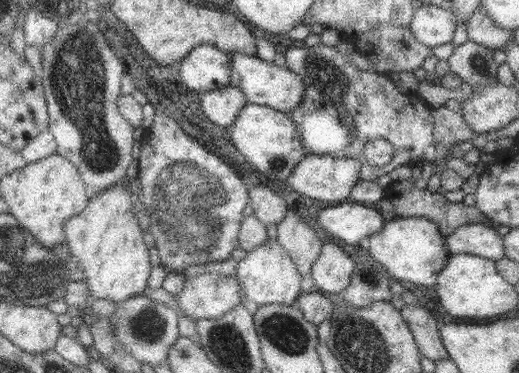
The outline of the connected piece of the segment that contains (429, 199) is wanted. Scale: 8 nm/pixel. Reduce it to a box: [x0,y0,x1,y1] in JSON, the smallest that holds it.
[384,179,498,237]

